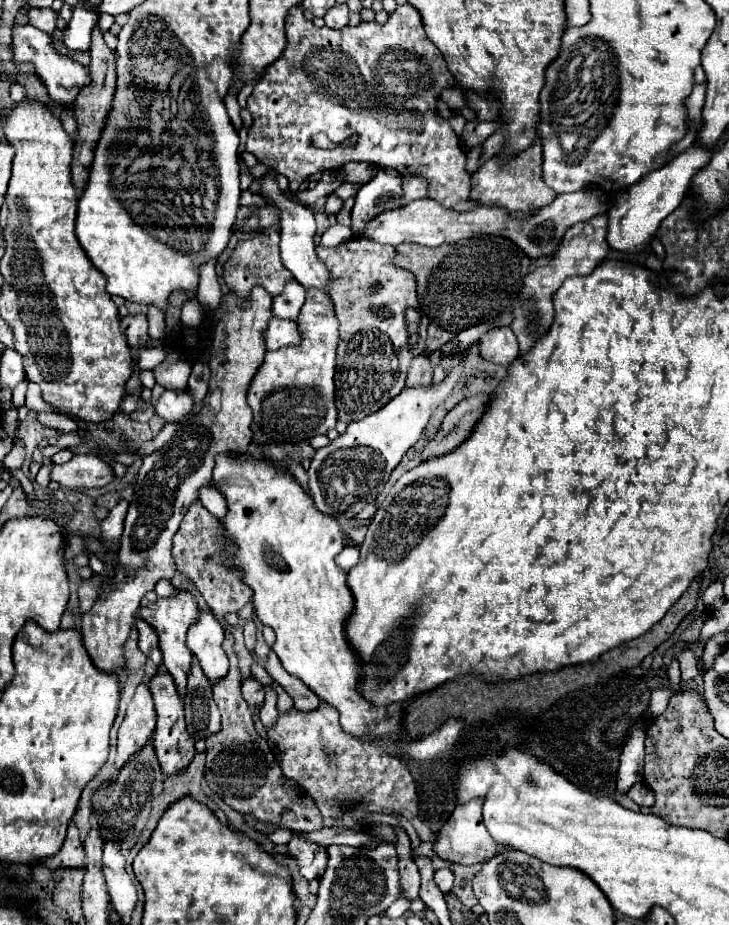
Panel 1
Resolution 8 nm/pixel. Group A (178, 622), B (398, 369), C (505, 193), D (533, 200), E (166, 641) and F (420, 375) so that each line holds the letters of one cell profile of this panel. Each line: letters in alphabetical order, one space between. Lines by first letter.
A E
B
C D
F

